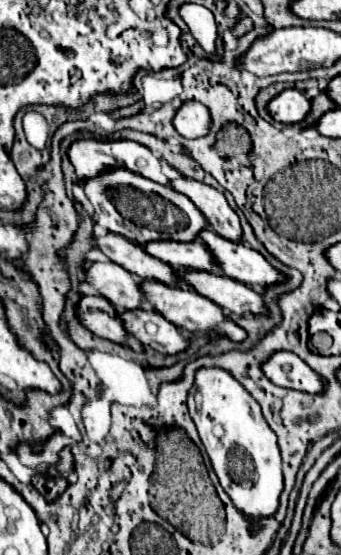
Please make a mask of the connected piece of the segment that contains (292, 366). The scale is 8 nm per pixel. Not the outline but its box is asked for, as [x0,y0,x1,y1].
[260,352,324,392]

